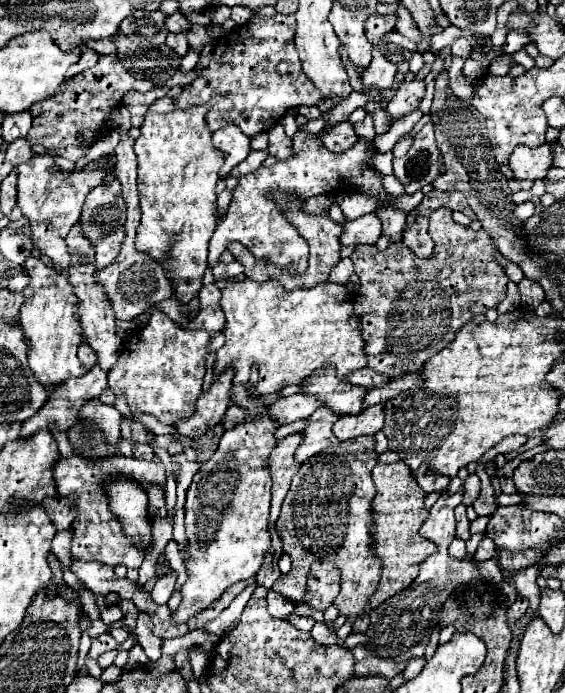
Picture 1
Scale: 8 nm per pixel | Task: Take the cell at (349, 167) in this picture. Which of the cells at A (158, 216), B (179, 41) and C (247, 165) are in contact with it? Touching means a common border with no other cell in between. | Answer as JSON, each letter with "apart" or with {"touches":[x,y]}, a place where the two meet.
{"A":{"touches":[209,243]},"B":"apart","C":{"touches":[250,172]}}

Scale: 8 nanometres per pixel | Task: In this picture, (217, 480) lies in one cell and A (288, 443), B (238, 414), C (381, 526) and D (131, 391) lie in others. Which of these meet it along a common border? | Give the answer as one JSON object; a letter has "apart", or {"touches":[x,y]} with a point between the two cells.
{"A":{"touches":[271,482]},"B":{"touches":[245,412]},"C":"apart","D":"apart"}

